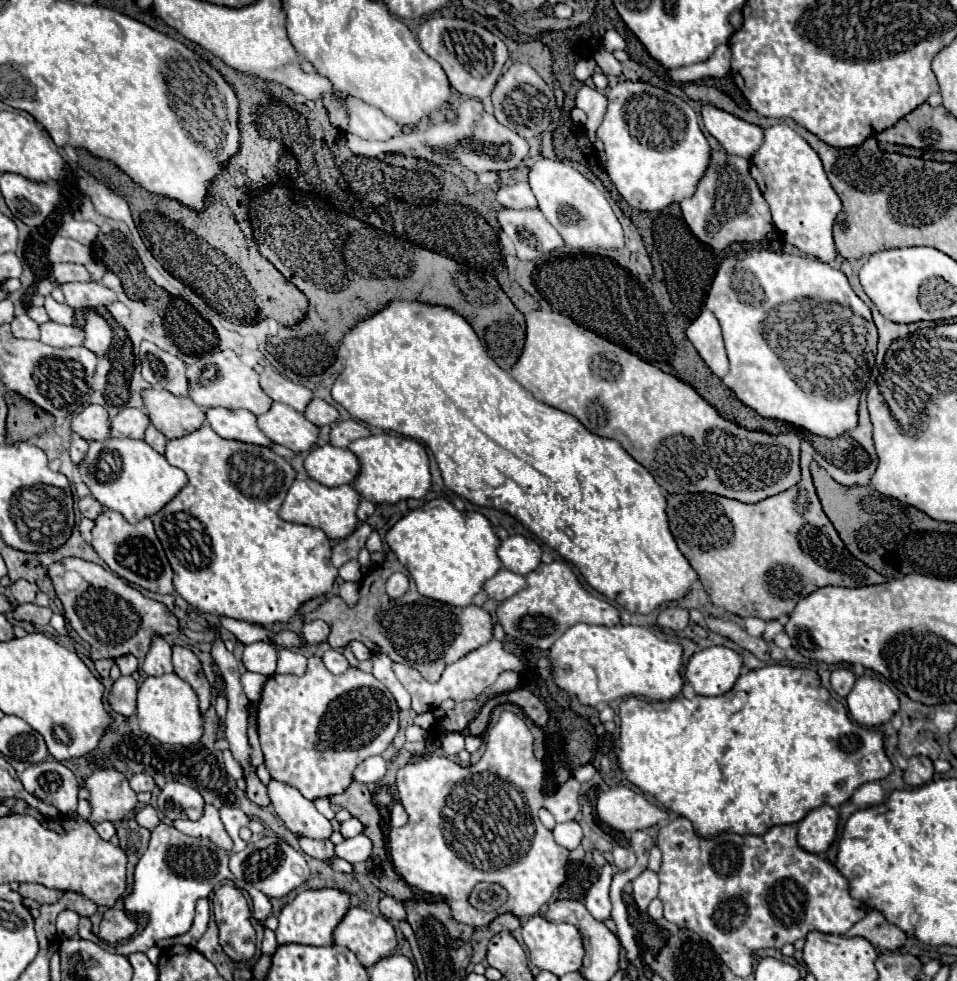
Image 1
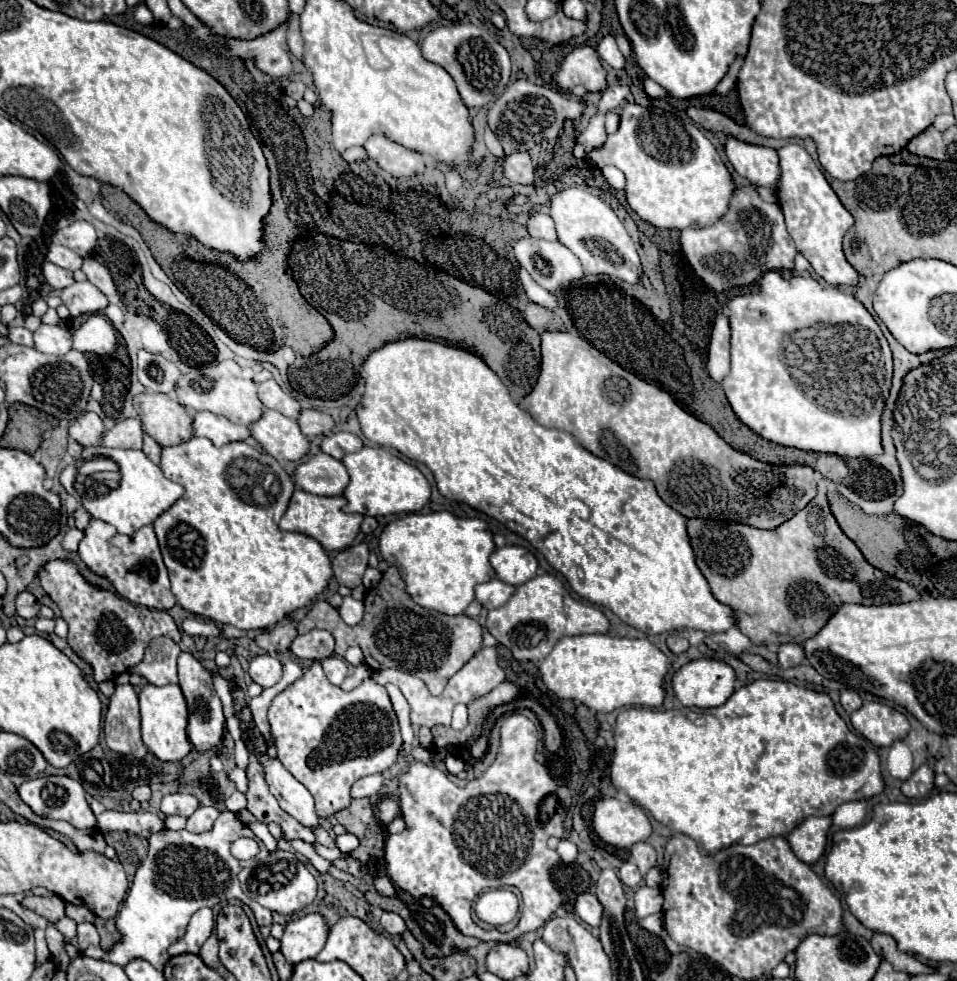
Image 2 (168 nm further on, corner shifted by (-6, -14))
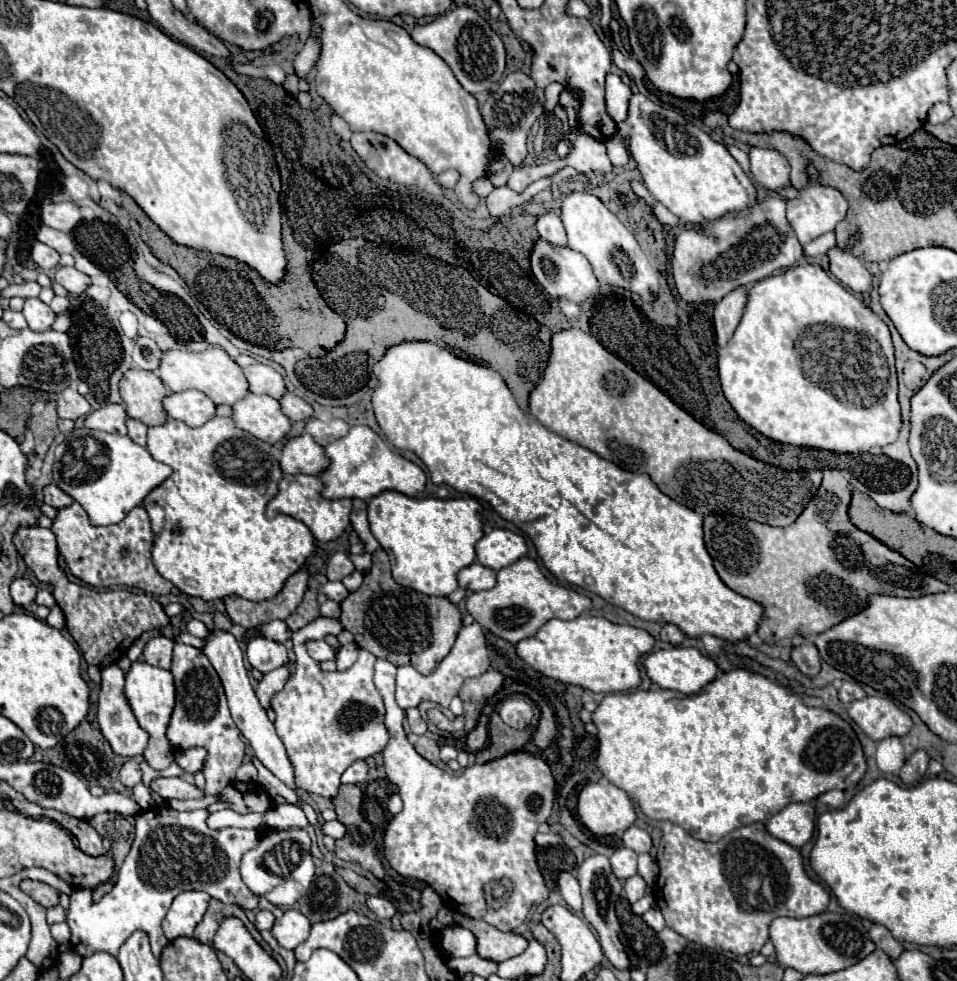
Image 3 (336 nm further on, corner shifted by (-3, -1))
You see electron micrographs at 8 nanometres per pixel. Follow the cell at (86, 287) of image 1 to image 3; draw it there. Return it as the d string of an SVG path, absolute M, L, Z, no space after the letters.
M57 268L55 272L55 282L59 282L61 286L65 286L69 290L69 294L81 294L87 290L87 286L91 284L91 278L75 268Z

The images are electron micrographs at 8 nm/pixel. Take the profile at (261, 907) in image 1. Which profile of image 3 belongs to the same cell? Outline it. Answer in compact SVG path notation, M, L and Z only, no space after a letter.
M151 806L149 810L141 810L135 818L135 840L131 844L131 850L117 870L117 882L113 884L111 892L107 892L99 902L91 900L91 892L87 888L75 888L71 894L71 906L67 910L67 924L71 928L71 948L79 952L81 956L91 956L95 952L107 952L111 956L117 956L121 944L135 932L143 930L149 934L151 948L155 958L161 956L161 950L169 944L169 940L163 936L161 922L173 902L173 898L185 890L203 890L211 898L217 898L225 904L237 904L243 910L245 908L257 908L259 896L253 894L241 880L239 874L239 862L243 854L259 844L259 832L257 830L245 830L245 828L223 828L223 830L211 830L205 824L207 810L193 810L193 812L175 812L165 806Z

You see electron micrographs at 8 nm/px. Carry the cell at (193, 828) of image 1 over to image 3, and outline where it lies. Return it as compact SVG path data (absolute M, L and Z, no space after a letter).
M179 642L173 650L171 674L175 678L175 708L167 726L167 740L171 744L171 750L185 752L189 748L205 748L205 792L219 794L225 786L229 786L235 780L235 772L245 758L245 742L241 740L239 728L235 726L229 714L223 684L201 650Z

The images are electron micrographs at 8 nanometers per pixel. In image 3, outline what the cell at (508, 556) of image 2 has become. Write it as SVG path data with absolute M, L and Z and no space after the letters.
M493 528L489 534L485 534L477 544L475 544L477 560L493 570L501 570L519 558L527 554L527 546L523 536L503 530L503 528Z

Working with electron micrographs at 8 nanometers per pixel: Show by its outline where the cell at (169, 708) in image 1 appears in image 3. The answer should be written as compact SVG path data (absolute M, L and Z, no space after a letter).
M133 662L129 672L125 674L125 688L123 688L123 694L139 722L139 726L143 730L149 732L149 746L145 750L145 760L155 768L155 770L165 770L171 762L173 762L173 752L171 752L171 746L169 746L169 740L165 736L165 730L167 730L167 724L169 724L169 718L171 718L171 712L173 712L173 706L175 706L175 686L173 686L173 676L169 670L163 670L163 668L157 668L157 666L151 666L147 662Z

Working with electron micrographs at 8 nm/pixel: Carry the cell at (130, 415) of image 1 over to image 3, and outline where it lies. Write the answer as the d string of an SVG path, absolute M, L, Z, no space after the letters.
M105 404L85 416L85 428L95 428L111 434L127 434L127 412L123 404Z

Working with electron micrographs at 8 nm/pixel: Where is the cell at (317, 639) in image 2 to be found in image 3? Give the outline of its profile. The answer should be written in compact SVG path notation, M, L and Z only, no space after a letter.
M271 620L271 622L263 622L259 624L255 630L245 630L243 638L253 638L253 636L265 636L269 640L275 642L287 642L291 638L291 630L287 628L287 624L283 620Z

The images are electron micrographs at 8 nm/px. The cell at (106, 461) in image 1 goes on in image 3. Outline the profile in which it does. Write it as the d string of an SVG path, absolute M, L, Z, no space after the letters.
M75 428L55 448L55 484L83 506L93 526L109 526L121 522L125 514L139 506L143 498L169 474L171 468L167 464L153 460L153 456L143 446L131 442L129 436Z

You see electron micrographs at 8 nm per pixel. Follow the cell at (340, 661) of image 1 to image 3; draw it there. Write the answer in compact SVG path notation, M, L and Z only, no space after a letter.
M325 640L307 642L307 652L313 660L333 660L333 656L335 656L335 652L331 650L331 646Z

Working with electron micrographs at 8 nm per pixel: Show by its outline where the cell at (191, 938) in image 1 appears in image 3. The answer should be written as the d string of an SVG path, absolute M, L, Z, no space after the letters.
M183 892L179 894L165 920L163 920L163 932L167 936L167 940L175 940L179 936L191 936L195 926L201 922L205 910L207 910L207 904L209 904L211 896L207 892Z

